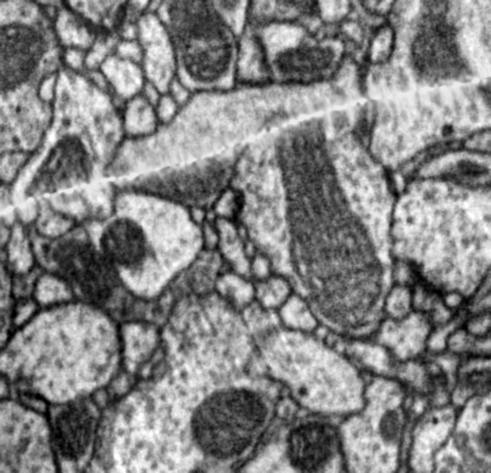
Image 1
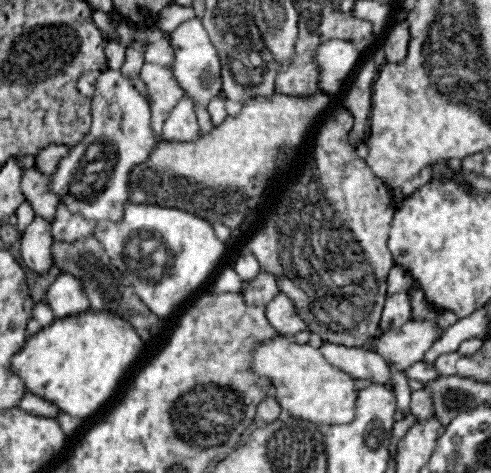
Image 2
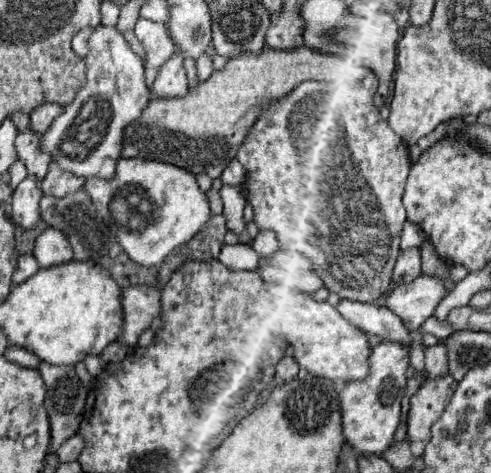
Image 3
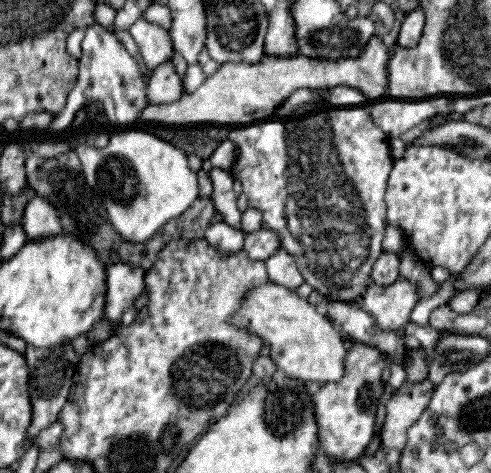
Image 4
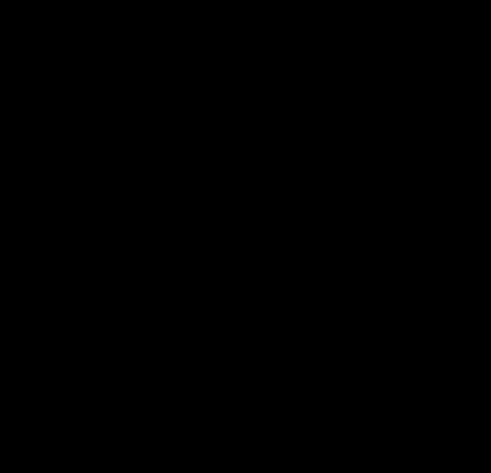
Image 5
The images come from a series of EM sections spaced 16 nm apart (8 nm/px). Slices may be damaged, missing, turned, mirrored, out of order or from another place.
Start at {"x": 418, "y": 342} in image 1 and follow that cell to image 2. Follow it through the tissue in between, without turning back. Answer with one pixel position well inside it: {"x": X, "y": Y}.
{"x": 403, "y": 346}

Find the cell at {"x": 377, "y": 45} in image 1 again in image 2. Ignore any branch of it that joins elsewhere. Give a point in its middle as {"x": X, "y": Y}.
{"x": 398, "y": 40}

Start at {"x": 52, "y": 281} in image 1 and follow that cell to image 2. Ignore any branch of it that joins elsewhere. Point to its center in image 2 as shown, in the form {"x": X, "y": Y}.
{"x": 68, "y": 297}

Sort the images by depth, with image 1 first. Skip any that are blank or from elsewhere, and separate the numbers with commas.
1, 4, 3, 2

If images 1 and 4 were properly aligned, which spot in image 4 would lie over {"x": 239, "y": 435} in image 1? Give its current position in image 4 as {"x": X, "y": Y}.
{"x": 214, "y": 390}

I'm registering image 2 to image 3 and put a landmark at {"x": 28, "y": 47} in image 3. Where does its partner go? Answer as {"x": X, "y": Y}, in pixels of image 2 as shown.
{"x": 31, "y": 88}

